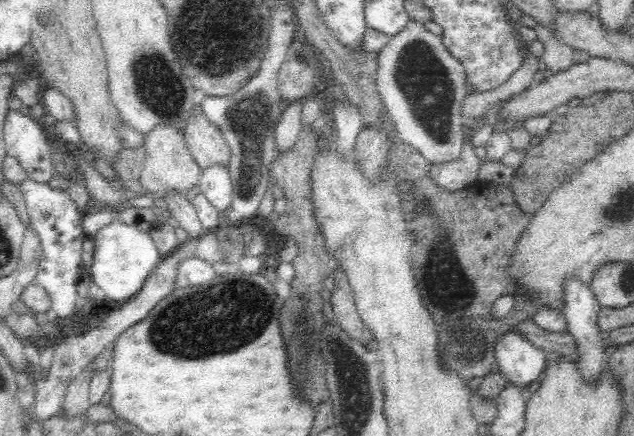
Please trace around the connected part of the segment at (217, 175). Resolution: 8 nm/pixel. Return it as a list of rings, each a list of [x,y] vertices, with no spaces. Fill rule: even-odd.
[[[228,166],[210,167],[201,173],[198,187],[200,187],[203,196],[220,214],[231,206],[233,189],[229,179]]]

